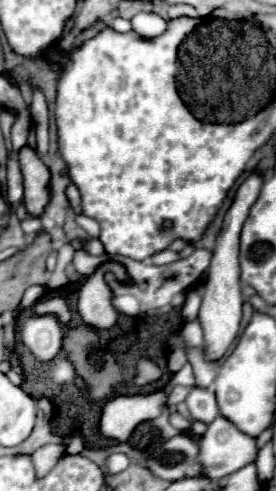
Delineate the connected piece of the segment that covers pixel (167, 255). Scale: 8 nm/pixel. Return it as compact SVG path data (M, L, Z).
M165 249L152 257L152 263L154 265L165 265L171 262L174 262L180 258L177 252L172 251L171 249Z

